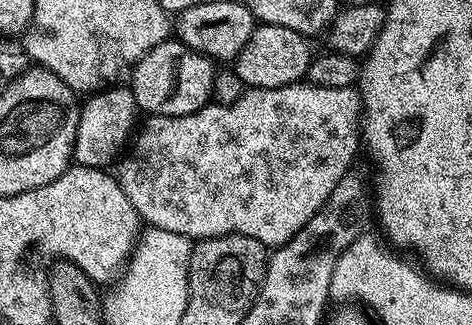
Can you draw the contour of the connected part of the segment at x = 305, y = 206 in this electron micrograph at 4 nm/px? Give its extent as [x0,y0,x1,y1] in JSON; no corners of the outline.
[116,81,362,249]

